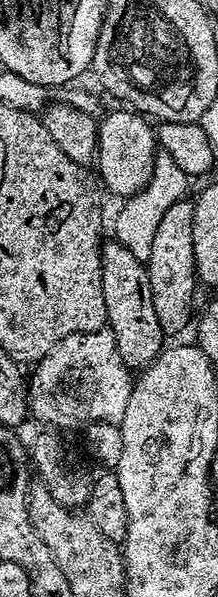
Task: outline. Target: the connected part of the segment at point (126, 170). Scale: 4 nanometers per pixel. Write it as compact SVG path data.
M118 109L122 110L114 110L106 119L98 122L97 177L100 182L102 177L103 184L112 193L119 194L122 200L129 200L135 194L141 194L150 179L156 153L156 130L143 115L133 109Z

